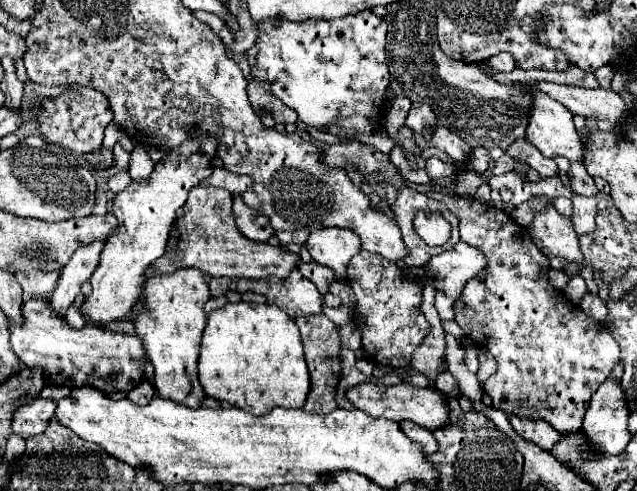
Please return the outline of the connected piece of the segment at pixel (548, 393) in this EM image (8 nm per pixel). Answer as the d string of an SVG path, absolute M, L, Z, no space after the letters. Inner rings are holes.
M453 196L449 202L453 202L453 214L461 222L461 240L479 248L489 260L489 266L467 282L455 304L455 322L461 326L465 336L477 346L487 348L497 360L497 371L485 382L483 390L491 396L493 406L505 414L545 420L561 434L577 432L581 428L583 414L587 412L591 394L609 378L611 370L619 362L619 344L605 326L589 318L579 306L571 306L569 300L565 300L565 296L549 284L549 258L533 244L533 240L529 250L527 228L517 226L507 212L499 212L475 198L469 200Z

